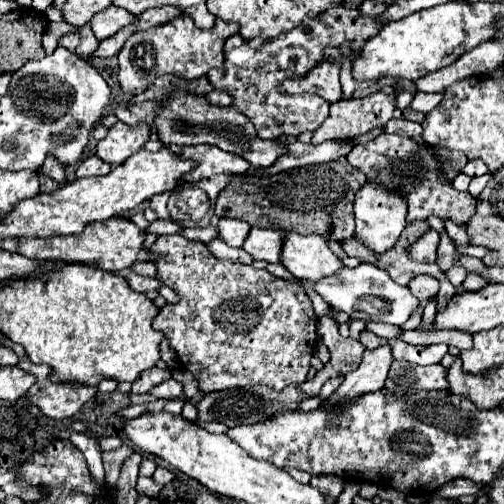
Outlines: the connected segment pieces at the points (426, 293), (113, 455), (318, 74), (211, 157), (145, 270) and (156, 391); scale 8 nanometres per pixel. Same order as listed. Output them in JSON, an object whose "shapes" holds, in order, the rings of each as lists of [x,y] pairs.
{"shapes":[[[[421,274],[419,278],[413,278],[413,280],[409,282],[409,290],[411,290],[419,300],[427,300],[427,298],[437,296],[437,292],[439,292],[439,280],[433,278],[433,276]]],[[[123,444],[113,452],[103,452],[103,466],[105,466],[105,476],[107,476],[107,484],[115,486],[119,474],[121,474],[121,466],[125,462],[125,458],[129,458],[133,454],[133,448]]],[[[327,58],[315,66],[305,78],[285,80],[281,86],[287,94],[301,94],[301,92],[315,92],[329,102],[341,100],[341,82],[339,82],[339,61]]],[[[199,144],[199,146],[187,146],[181,152],[183,158],[197,160],[199,166],[185,174],[185,182],[197,182],[201,178],[211,178],[215,174],[245,174],[251,166],[247,166],[245,158],[239,158],[239,154],[231,154],[225,150],[217,150],[217,146]]],[[[135,262],[131,268],[131,272],[139,274],[139,276],[151,276],[151,278],[157,278],[157,270],[155,270],[155,264],[153,262]]],[[[169,378],[167,382],[151,388],[149,394],[153,394],[155,398],[163,398],[163,400],[175,400],[175,398],[183,398],[183,386],[177,380]]]]}

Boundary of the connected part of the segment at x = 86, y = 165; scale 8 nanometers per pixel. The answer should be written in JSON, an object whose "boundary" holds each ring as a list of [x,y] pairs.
{"boundary":[[[99,156],[85,158],[77,168],[77,178],[91,178],[91,176],[103,176],[111,170],[109,164],[105,164]]]}

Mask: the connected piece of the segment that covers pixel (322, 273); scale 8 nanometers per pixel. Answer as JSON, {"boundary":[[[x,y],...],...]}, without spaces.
{"boundary":[[[295,232],[285,234],[281,264],[301,280],[319,282],[329,274],[337,274],[343,262],[329,250],[327,242],[319,236],[301,236]]]}

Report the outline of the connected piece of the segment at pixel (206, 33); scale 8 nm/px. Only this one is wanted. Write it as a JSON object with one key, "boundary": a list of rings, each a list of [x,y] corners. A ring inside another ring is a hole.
{"boundary":[[[185,14],[177,16],[173,22],[167,22],[163,26],[145,32],[135,32],[117,54],[121,90],[129,96],[141,94],[155,82],[155,78],[165,74],[183,80],[203,78],[209,70],[223,66],[223,42],[237,32],[239,26],[225,20],[217,20],[211,30],[199,30],[195,28],[191,16]]]}

